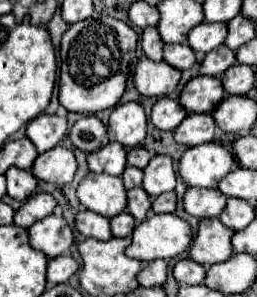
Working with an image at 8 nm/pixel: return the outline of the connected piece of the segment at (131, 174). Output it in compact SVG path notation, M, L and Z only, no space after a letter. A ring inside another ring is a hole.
M126 167L124 173L122 173L122 179L124 179L124 187L126 189L132 189L132 187L140 187L142 185L142 169L136 169L136 167Z

